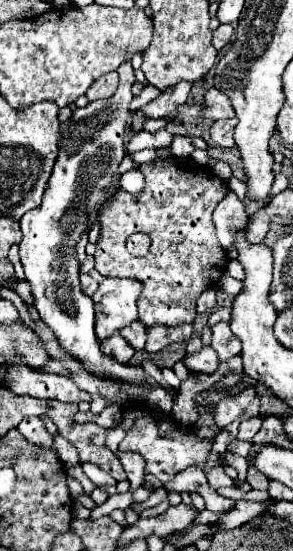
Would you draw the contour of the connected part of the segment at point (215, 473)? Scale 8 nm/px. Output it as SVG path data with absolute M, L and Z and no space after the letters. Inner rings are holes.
M220 464L220 466L216 466L216 468L212 468L212 470L206 473L206 477L209 486L214 490L217 490L220 487L232 486L232 478L224 474L222 464Z

